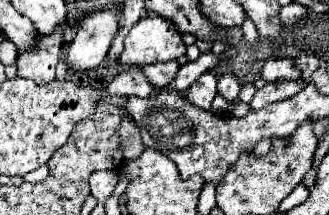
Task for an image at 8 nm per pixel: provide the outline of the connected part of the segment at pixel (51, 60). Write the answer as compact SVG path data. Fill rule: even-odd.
M61 27L49 35L39 35L37 45L29 51L19 53L17 57L17 75L31 79L39 85L55 79L55 67L63 53L61 45Z

